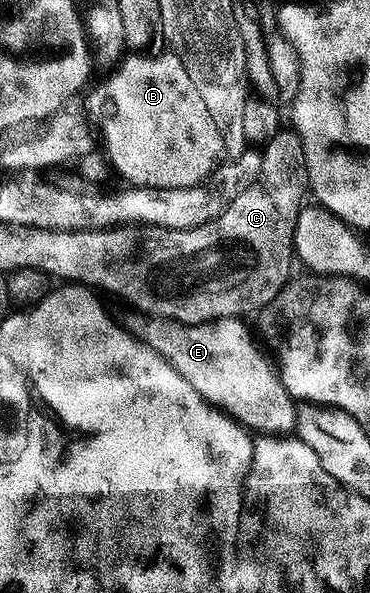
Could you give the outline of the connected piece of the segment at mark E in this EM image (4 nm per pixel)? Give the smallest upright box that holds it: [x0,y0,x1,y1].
[127,316,297,434]

